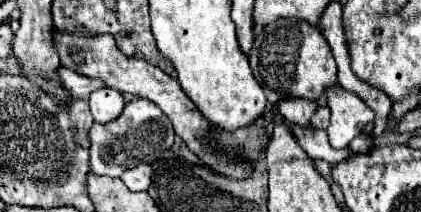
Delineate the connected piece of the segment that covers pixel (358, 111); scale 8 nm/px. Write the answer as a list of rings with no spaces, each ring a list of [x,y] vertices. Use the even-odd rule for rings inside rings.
[[[341,86],[327,88],[327,98],[331,108],[331,124],[327,128],[329,142],[333,148],[347,148],[375,116],[359,96],[343,90]]]

